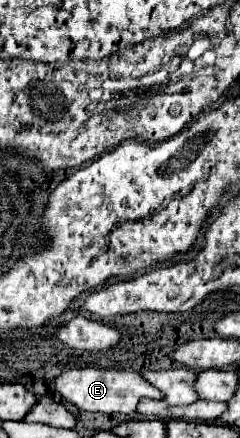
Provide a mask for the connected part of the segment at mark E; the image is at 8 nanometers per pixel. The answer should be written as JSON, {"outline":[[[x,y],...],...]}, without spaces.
{"outline":[[[73,368],[63,372],[55,380],[57,392],[79,410],[103,412],[103,414],[135,414],[141,398],[163,400],[163,392],[151,386],[141,374],[125,370],[97,370],[97,368]]]}

